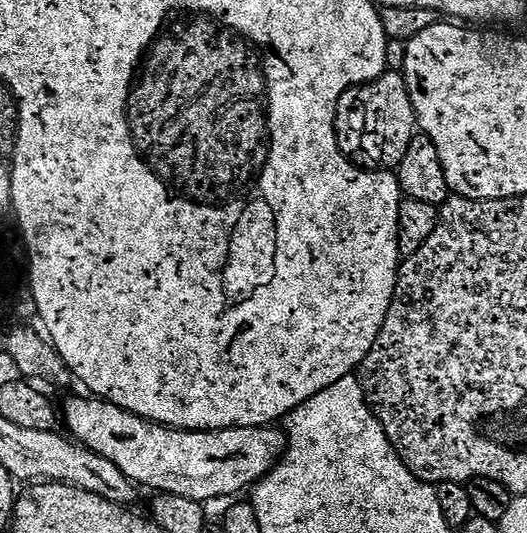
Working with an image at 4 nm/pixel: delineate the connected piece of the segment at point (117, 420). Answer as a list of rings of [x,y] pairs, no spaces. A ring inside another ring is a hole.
[[[85,398],[70,399],[60,407],[60,419],[66,422],[69,438],[112,461],[131,483],[139,488],[151,487],[154,493],[190,498],[206,505],[209,499],[222,499],[225,495],[253,488],[250,479],[255,483],[261,481],[262,471],[270,472],[284,450],[283,432],[273,426],[180,431],[160,423],[149,423],[104,399]]]

